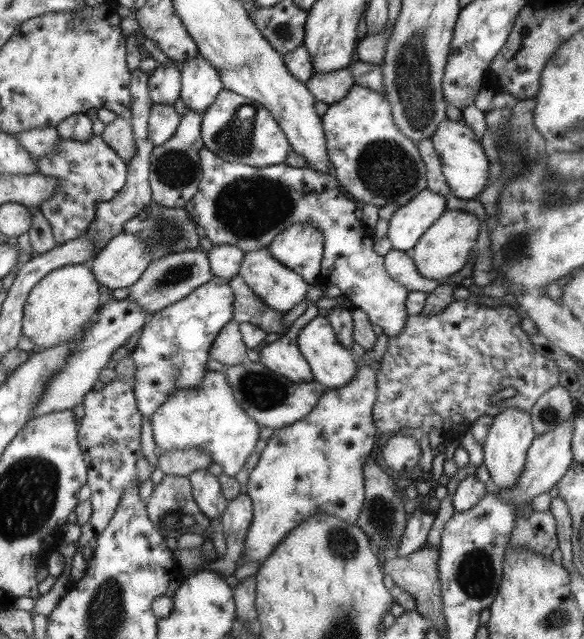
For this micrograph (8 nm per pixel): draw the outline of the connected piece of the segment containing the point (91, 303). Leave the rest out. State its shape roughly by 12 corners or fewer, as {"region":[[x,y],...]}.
{"region":[[88,264],[29,293],[22,335],[40,350],[77,339],[100,308]]}

